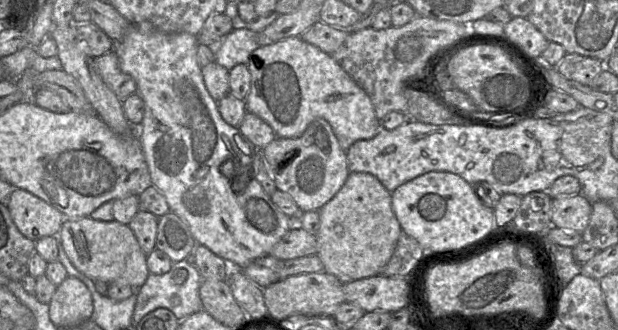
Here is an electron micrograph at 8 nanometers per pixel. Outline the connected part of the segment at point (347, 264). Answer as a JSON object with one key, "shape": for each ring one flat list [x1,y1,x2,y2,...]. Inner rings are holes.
{"shape":[[349,173,344,185,341,189,331,198,320,210,319,229,316,233,317,240,317,256,320,258,324,265,324,271,335,276,342,284,349,283,351,281,359,280,362,278,368,278,381,274,382,269,389,262,401,235,402,229,399,221,397,220,394,211,392,209,392,197,391,193,382,185,382,183,373,175,369,173]]}

